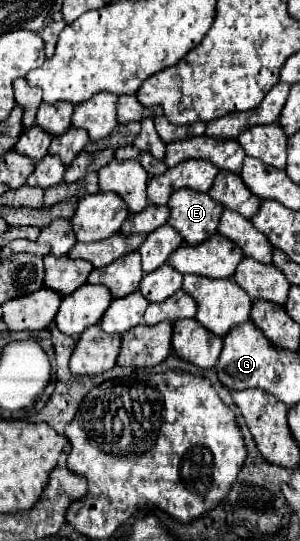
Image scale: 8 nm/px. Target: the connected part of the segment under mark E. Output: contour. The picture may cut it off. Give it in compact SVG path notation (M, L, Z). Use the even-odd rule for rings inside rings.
M190 189L174 191L174 195L170 195L168 207L168 225L172 225L188 245L202 243L204 239L214 235L224 211L224 207L218 205L208 193Z

